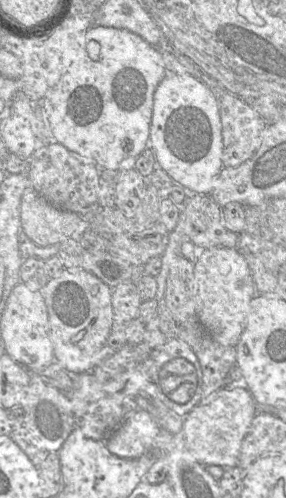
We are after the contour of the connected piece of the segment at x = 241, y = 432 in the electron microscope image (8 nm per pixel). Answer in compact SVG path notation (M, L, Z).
M221 388L200 402L184 419L185 448L203 465L238 466L242 442L258 412L258 405L248 389Z

